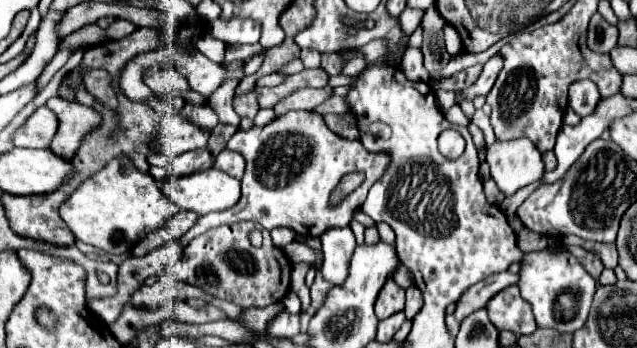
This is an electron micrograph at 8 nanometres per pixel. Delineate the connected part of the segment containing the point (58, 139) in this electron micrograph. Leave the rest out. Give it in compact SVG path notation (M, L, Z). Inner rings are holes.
M59 96L51 98L47 102L47 108L51 108L59 118L59 130L49 144L49 150L55 152L57 156L73 160L83 138L95 128L99 128L103 118L97 110Z

